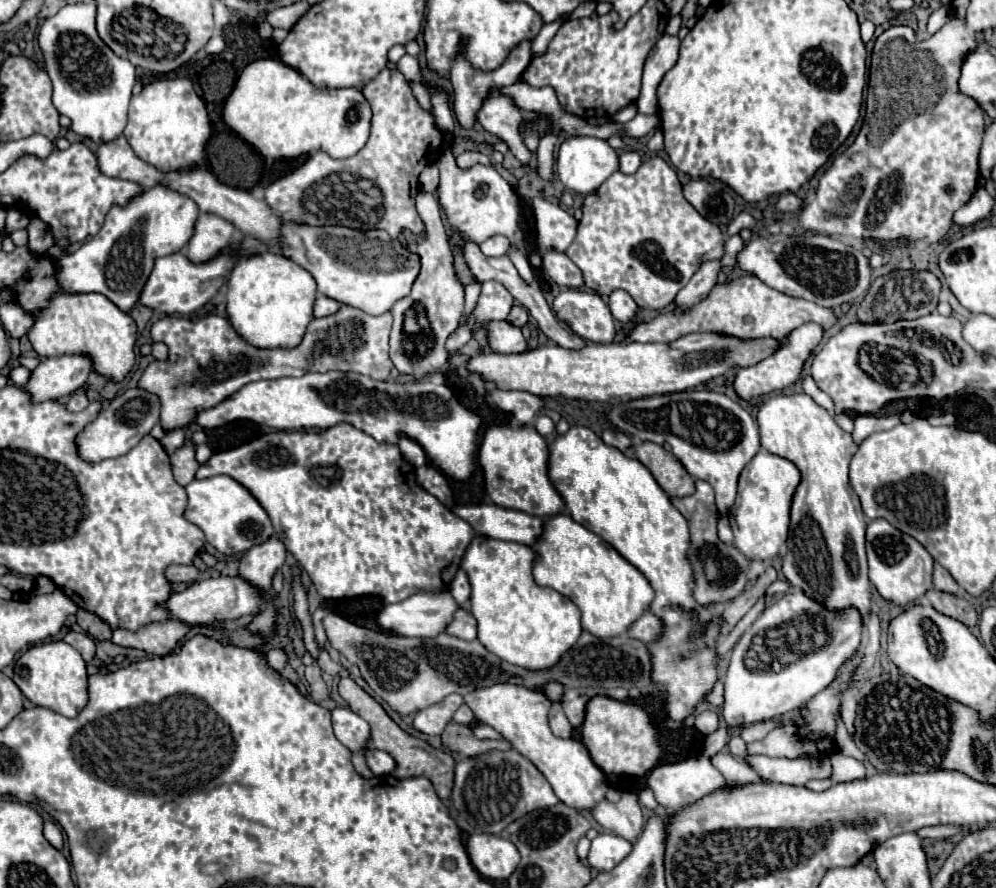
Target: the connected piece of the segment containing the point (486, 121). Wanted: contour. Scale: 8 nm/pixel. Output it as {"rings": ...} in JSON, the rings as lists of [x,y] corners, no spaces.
{"rings":[[[493,91],[485,101],[485,107],[481,107],[481,115],[477,115],[477,121],[485,127],[485,131],[505,141],[521,163],[529,163],[529,149],[519,137],[521,119],[523,111],[509,95],[503,95],[501,91]]]}

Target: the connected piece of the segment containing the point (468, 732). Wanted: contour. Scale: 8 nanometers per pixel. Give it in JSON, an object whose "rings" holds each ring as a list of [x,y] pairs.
{"rings":[[[449,723],[441,735],[443,745],[453,751],[453,753],[461,753],[467,757],[485,753],[485,751],[493,751],[493,749],[509,749],[511,743],[507,739],[503,741],[491,741],[491,739],[475,739],[473,737],[473,729],[469,725],[459,725],[459,723]]]}

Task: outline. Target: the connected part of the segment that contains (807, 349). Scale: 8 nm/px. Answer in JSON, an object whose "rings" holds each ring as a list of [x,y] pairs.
{"rings":[[[805,323],[801,325],[799,329],[795,329],[789,339],[791,343],[783,343],[779,347],[779,351],[775,355],[771,355],[769,359],[753,365],[753,367],[747,367],[747,369],[739,369],[737,375],[735,375],[735,391],[739,397],[747,399],[747,401],[753,401],[755,397],[761,397],[765,393],[771,393],[771,391],[779,391],[779,389],[785,389],[789,385],[793,385],[797,379],[799,379],[799,373],[801,373],[801,367],[805,363],[805,359],[809,357],[809,353],[813,351],[813,347],[821,341],[823,337],[823,327],[817,325],[817,323]]]}

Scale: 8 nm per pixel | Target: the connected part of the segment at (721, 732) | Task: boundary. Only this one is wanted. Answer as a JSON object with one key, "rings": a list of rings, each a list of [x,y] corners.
{"rings":[[[721,725],[717,731],[713,731],[711,735],[707,735],[703,753],[705,753],[707,757],[713,757],[715,753],[719,753],[719,751],[723,749],[723,745],[729,741],[729,733],[731,733],[731,729],[725,727],[725,725]]]}

